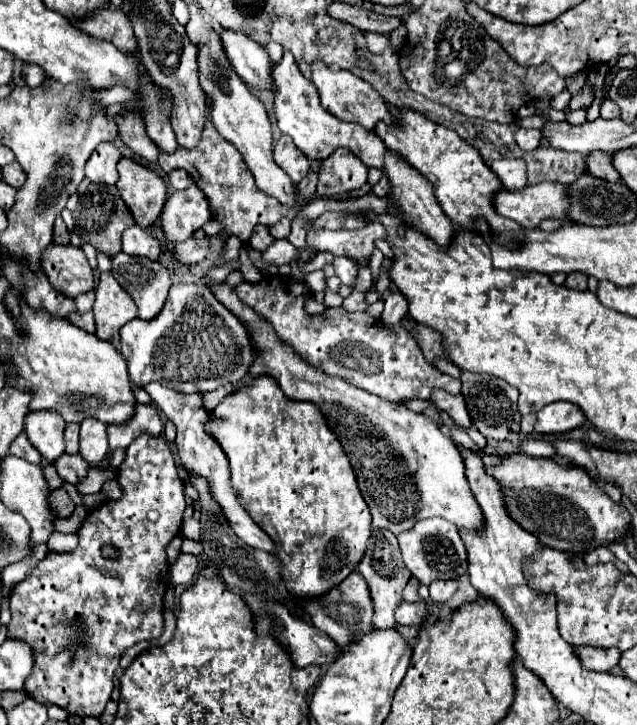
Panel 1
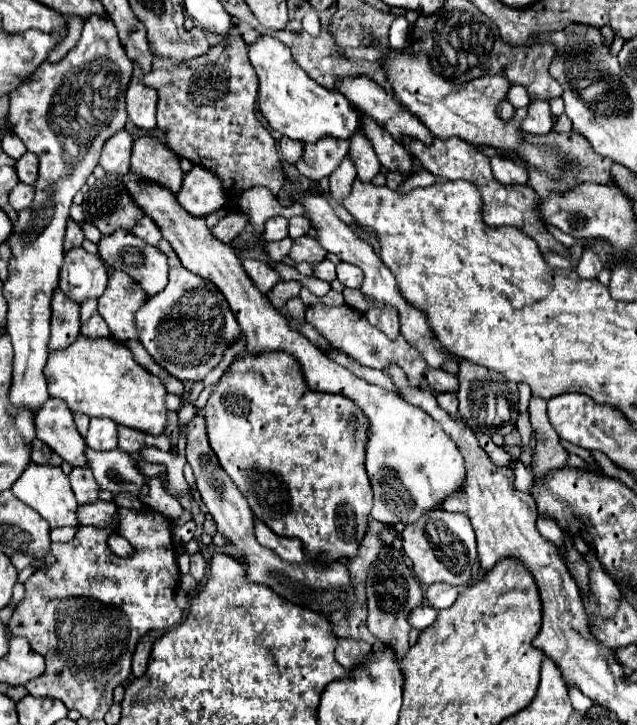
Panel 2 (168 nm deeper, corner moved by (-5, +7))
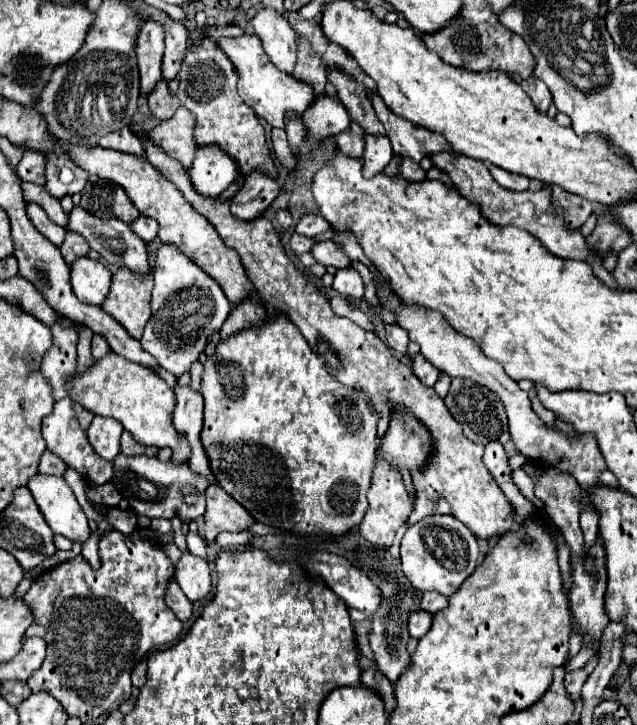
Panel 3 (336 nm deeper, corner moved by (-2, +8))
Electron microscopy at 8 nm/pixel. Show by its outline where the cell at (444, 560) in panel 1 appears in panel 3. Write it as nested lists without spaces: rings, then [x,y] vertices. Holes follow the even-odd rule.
[[[426,516],[408,528],[402,538],[400,558],[402,572],[416,592],[436,590],[444,596],[452,596],[460,584],[474,572],[478,564],[478,542],[476,536],[460,520],[452,516]]]

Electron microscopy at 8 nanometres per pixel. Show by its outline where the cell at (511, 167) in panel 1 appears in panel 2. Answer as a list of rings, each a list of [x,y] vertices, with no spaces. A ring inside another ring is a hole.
[[[503,155],[491,157],[491,169],[499,183],[517,185],[527,183],[527,171],[523,165],[517,165],[513,159],[503,159]]]

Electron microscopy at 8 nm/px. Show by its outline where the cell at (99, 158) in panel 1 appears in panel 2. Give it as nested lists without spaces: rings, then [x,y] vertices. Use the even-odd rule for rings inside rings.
[[[123,129],[119,133],[115,133],[111,139],[107,139],[99,165],[105,169],[105,173],[115,175],[115,177],[123,177],[129,171],[129,159],[131,159],[131,135]]]

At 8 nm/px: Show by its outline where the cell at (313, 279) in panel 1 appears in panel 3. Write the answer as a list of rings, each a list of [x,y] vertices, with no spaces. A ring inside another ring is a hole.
[[[386,324],[386,344],[402,358],[406,356],[408,350],[408,332],[400,326],[390,326]]]

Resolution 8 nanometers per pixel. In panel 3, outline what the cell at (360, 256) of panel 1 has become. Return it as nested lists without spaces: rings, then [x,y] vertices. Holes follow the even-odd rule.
[[[404,304],[396,316],[398,316],[398,326],[408,330],[408,336],[412,342],[420,344],[422,356],[430,364],[434,364],[438,370],[446,372],[452,378],[456,378],[456,376],[470,378],[476,384],[492,390],[500,398],[500,402],[504,404],[504,410],[508,414],[512,442],[528,460],[546,462],[562,472],[572,474],[576,478],[578,486],[582,488],[582,492],[590,492],[594,486],[600,484],[600,472],[606,470],[606,462],[604,462],[604,456],[600,454],[600,448],[596,446],[596,438],[592,438],[592,434],[568,436],[568,434],[562,434],[554,426],[546,426],[538,418],[538,414],[532,410],[528,394],[518,388],[516,380],[508,378],[508,374],[504,374],[504,368],[496,360],[486,358],[484,352],[480,350],[480,346],[476,346],[476,342],[472,338],[466,338],[466,336],[458,334],[452,326],[448,326],[448,322],[438,312],[430,312],[430,310],[422,310],[418,306]]]

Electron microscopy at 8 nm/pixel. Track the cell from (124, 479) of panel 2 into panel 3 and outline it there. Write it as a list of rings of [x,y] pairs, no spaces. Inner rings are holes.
[[[124,456],[114,458],[116,474],[114,484],[124,496],[124,500],[142,516],[148,518],[180,518],[182,522],[192,522],[206,512],[206,488],[208,478],[190,470],[188,462],[162,462],[148,456]]]

